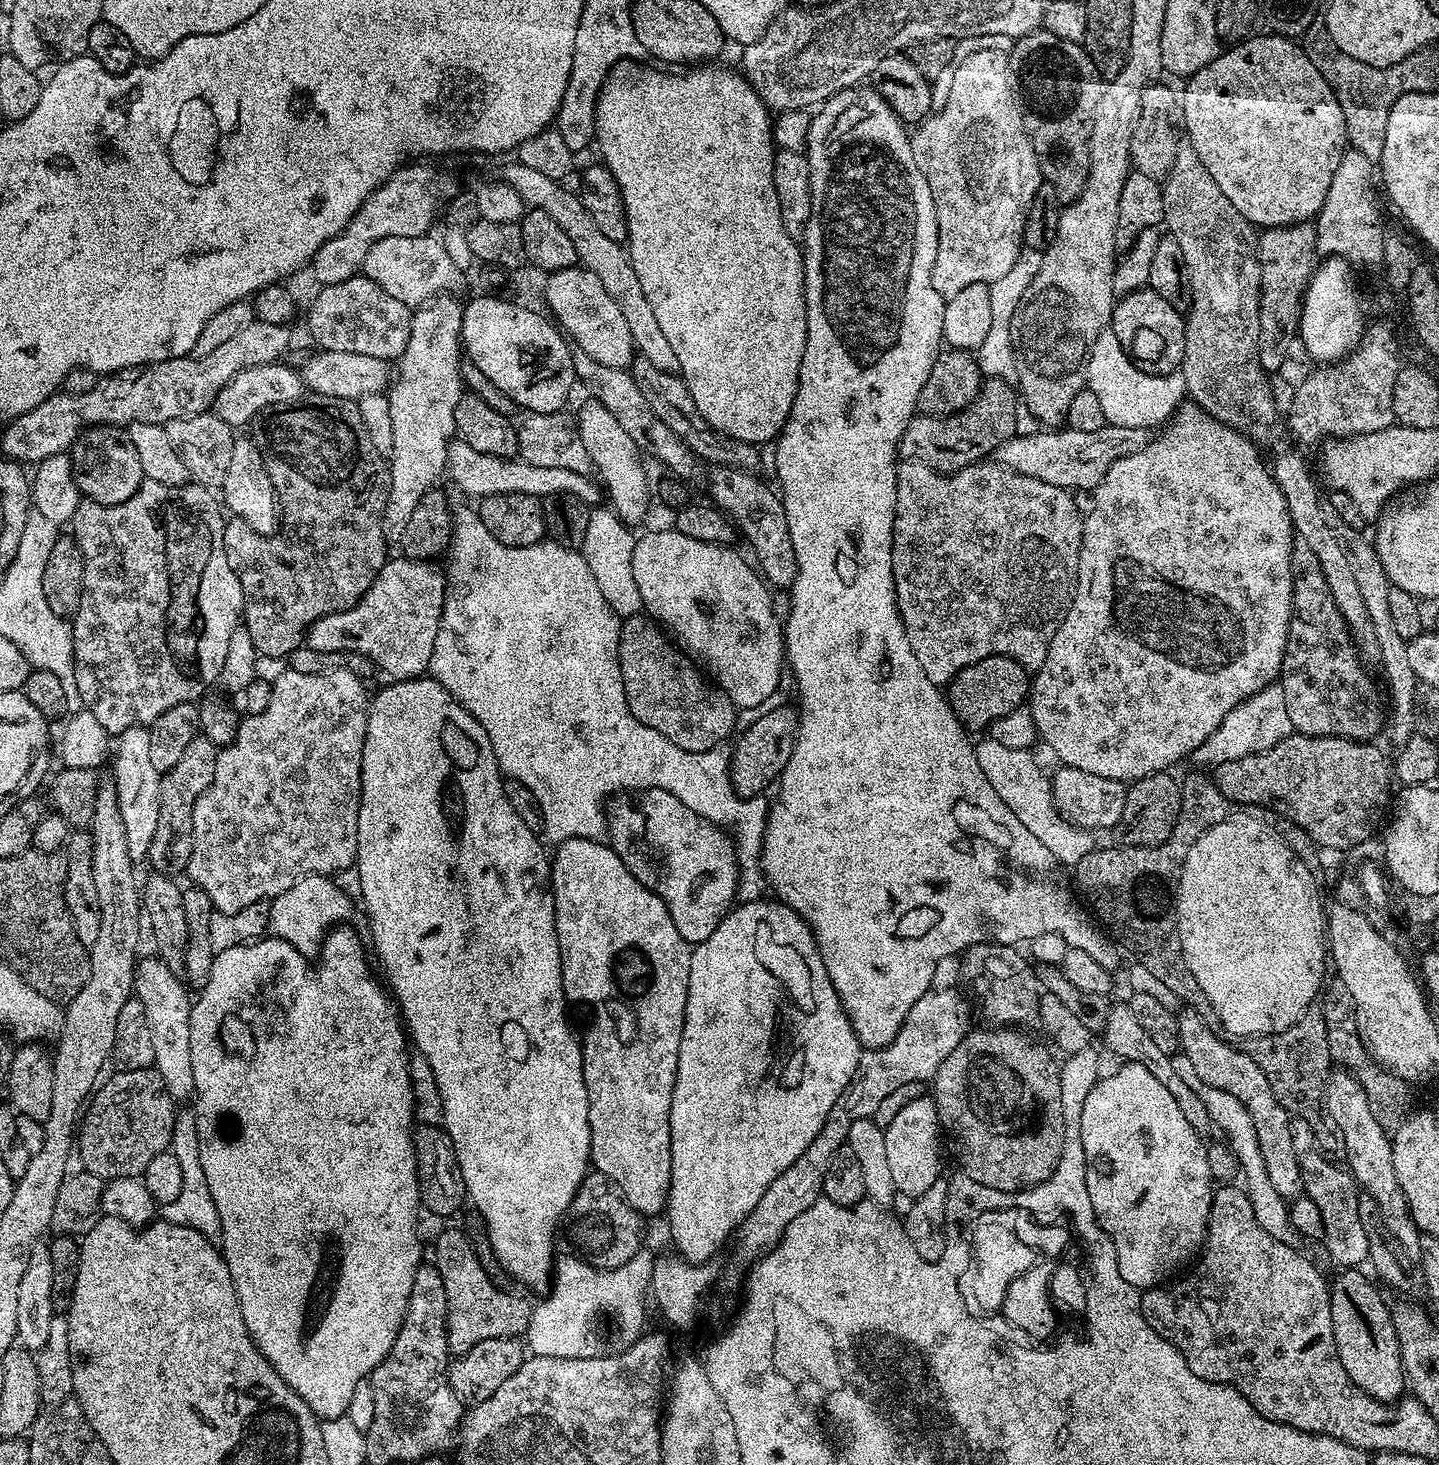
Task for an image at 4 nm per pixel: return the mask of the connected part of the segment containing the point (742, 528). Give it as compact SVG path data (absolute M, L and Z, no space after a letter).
M717 467L712 476L712 496L711 503L715 504L721 512L727 514L734 521L739 535L745 536L752 543L752 548L756 551L755 563L762 573L765 581L773 589L791 589L794 578L796 577L796 559L794 558L794 542L790 542L790 526L786 526L786 510L784 501L775 491L772 492L760 480L755 480L753 473L739 468Z

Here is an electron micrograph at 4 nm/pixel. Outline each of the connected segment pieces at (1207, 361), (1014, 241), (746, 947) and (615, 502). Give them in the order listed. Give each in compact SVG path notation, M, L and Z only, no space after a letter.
M1177 151L1174 158L1174 166L1168 171L1162 187L1164 189L1164 224L1167 231L1178 242L1178 246L1182 246L1182 258L1186 262L1188 285L1192 291L1184 322L1184 337L1186 338L1184 361L1179 366L1179 371L1184 373L1184 381L1188 387L1187 395L1190 397L1191 403L1199 405L1201 409L1215 417L1216 420L1220 420L1234 430L1243 432L1253 442L1261 442L1260 440L1266 439L1271 434L1272 427L1276 424L1276 404L1272 401L1271 386L1264 381L1266 379L1265 370L1260 365L1258 334L1260 333L1260 283L1262 282L1262 270L1260 269L1260 260L1256 256L1257 229L1249 224L1246 218L1242 218L1242 214L1238 214L1238 210L1234 210L1234 206L1230 206L1230 198L1226 198L1226 194L1222 194L1222 190L1218 190L1218 182L1214 182L1214 178L1210 178L1210 170L1206 170L1206 166L1202 166L1202 158L1198 158L1198 154L1194 151Z
M978 50L964 56L951 69L951 76L952 85L940 112L939 108L933 111L911 133L914 162L918 162L918 170L922 170L922 178L926 178L926 186L930 186L930 194L934 198L938 250L932 267L932 281L934 290L938 290L945 301L966 290L966 286L991 286L1014 266L1022 251L1022 217L1042 183L1032 140L1024 133L1020 114L1016 111L1016 100L1012 96L1008 53Z
M775 898L752 900L749 904L733 907L718 922L718 930L710 934L701 944L692 948L690 958L690 986L686 994L686 1014L682 1026L682 1042L678 1050L678 1070L674 1082L674 1094L670 1106L670 1194L668 1195L668 1232L672 1235L672 1244L679 1255L689 1264L701 1266L727 1242L733 1239L740 1223L762 1202L762 1194L770 1190L770 1182L778 1178L794 1162L798 1162L802 1150L818 1138L818 1130L826 1122L830 1110L838 1102L842 1090L854 1078L858 1062L862 1055L862 1045L844 1013L842 1002L830 982L830 974L822 962L822 954L816 945L810 926L789 904L781 904Z
M588 398L576 413L577 428L586 452L590 454L593 469L600 474L609 505L621 521L629 526L643 520L652 503L652 486L640 459L640 451L630 434L619 425L610 410L597 400Z

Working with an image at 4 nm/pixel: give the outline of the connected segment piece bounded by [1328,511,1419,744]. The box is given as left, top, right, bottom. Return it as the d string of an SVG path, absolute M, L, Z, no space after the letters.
M1333 511L1328 512L1328 521L1332 523L1334 538L1338 538L1343 552L1346 553L1346 559L1350 561L1350 570L1354 573L1354 582L1358 582L1358 591L1362 593L1362 602L1366 602L1366 614L1370 614L1370 622L1374 626L1374 638L1378 642L1380 650L1378 658L1384 666L1392 700L1388 731L1390 730L1391 736L1398 741L1398 744L1407 743L1409 737L1415 733L1412 702L1414 690L1419 680L1416 679L1414 670L1411 669L1408 643L1397 633L1390 615L1390 606L1386 603L1386 594L1390 585L1386 570L1382 566L1382 558L1378 558L1375 543L1369 537L1367 540L1361 529L1346 526L1346 522L1342 522L1342 518L1338 518L1338 514Z

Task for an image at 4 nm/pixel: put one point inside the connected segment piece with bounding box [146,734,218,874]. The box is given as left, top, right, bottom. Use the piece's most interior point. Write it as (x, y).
(180, 788)

